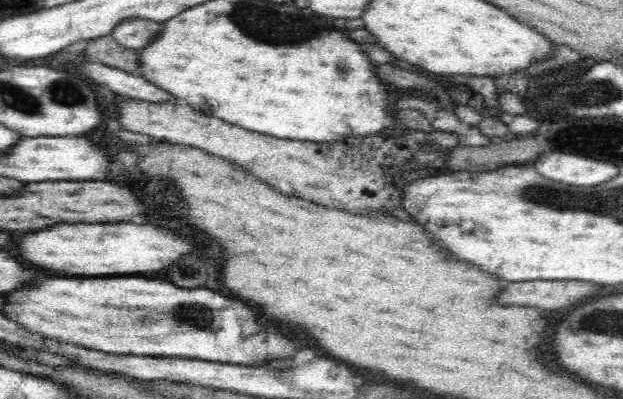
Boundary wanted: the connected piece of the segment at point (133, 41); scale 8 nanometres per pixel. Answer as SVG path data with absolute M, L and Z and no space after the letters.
M124 17L112 27L110 35L119 45L136 50L146 47L160 31L160 22L143 17Z

